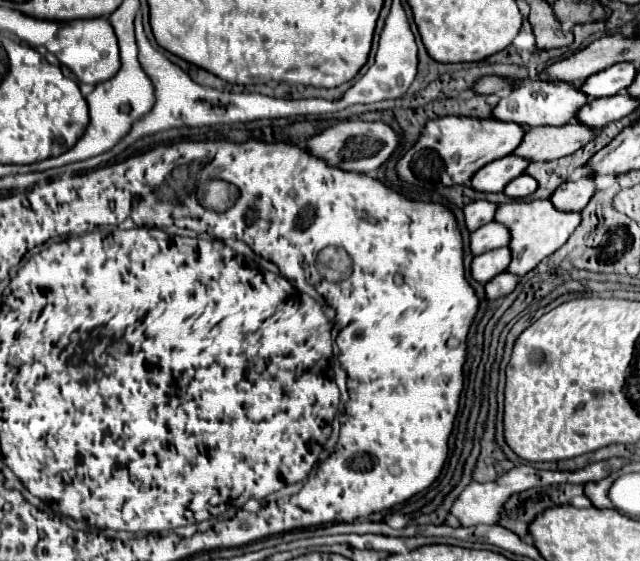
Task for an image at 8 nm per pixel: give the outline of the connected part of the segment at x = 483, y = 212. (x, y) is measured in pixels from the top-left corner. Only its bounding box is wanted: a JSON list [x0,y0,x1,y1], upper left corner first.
[464,199,498,231]

